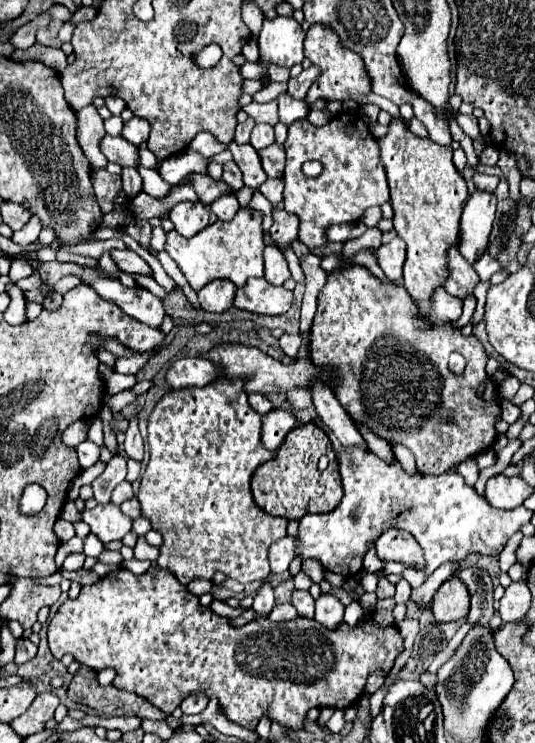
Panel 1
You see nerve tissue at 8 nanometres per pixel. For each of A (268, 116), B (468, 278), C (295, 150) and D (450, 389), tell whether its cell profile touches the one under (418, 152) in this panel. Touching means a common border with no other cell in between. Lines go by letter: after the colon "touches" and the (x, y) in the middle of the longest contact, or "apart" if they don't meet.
A: apart
B: touches (446, 263)
C: touches (383, 168)
D: touches (416, 302)

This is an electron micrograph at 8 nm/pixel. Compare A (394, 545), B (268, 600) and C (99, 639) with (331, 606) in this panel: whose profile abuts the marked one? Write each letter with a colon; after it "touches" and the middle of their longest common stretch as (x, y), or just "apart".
A: apart
B: apart
C: touches (324, 624)

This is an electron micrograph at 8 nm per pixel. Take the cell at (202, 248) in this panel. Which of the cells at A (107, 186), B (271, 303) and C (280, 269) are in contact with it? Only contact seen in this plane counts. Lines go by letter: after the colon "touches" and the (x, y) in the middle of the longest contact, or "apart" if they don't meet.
A: apart
B: touches (248, 279)
C: touches (263, 261)

